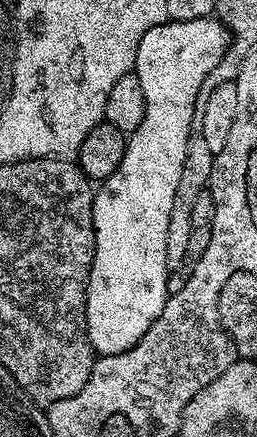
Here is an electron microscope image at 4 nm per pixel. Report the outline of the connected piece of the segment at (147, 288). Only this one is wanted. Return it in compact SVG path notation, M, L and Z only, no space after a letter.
M204 16L169 20L166 24L151 26L139 42L135 74L145 99L143 122L128 133L119 170L108 176L93 197L93 233L97 241L87 286L85 321L94 353L110 356L131 350L131 346L147 334L155 318L159 318L165 301L170 297L167 292L171 271L167 266L167 222L171 222L171 206L175 206L175 190L179 190L179 174L183 174L183 162L187 158L187 142L195 130L193 111L199 102L199 86L203 86L207 74L223 62L230 35L220 20Z

